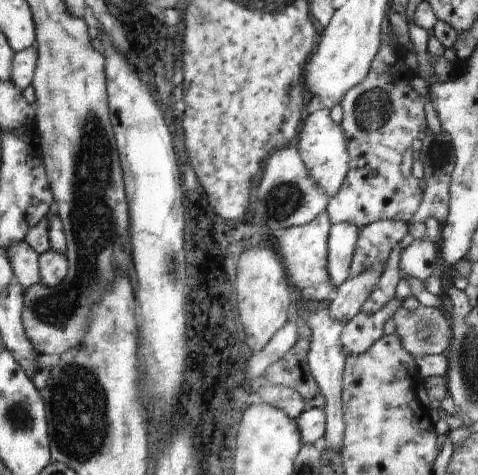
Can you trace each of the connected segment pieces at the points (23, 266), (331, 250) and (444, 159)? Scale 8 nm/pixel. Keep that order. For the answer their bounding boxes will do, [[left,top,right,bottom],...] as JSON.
[[6,241,41,290],[327,223,358,287],[412,129,456,225]]

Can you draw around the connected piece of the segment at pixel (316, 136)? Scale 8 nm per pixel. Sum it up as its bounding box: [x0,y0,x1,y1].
[297,108,350,199]

